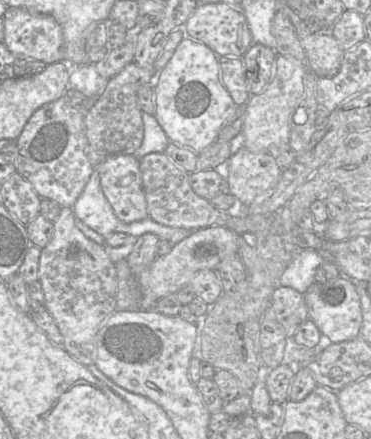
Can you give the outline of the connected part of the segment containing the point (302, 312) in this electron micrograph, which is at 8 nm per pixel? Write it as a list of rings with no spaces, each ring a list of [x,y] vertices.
[[[291,287],[276,288],[271,298],[270,308],[283,326],[289,340],[292,340],[298,327],[309,319],[304,294]]]

